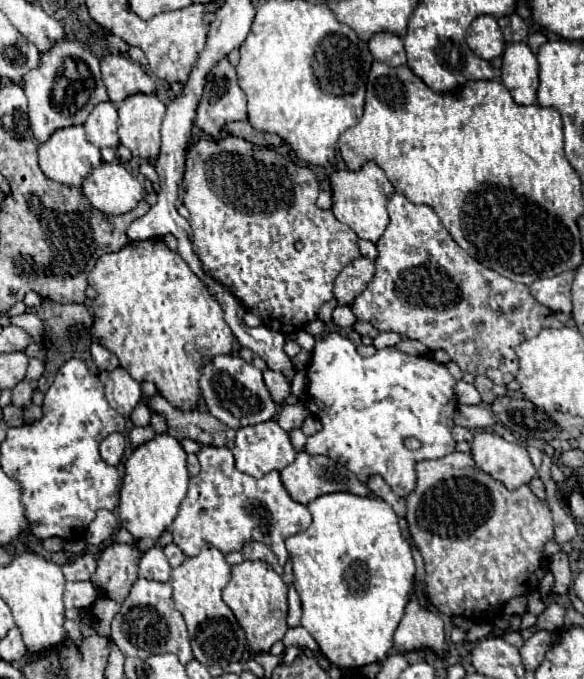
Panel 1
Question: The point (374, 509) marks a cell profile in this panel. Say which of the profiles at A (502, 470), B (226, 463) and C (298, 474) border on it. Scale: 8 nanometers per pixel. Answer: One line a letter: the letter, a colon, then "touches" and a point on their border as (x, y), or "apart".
A: apart
B: touches (298, 532)
C: touches (336, 492)

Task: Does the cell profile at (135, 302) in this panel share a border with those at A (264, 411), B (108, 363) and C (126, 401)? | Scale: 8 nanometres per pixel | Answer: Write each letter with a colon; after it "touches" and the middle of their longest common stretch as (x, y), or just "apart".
A: touches (201, 369)
B: touches (108, 350)
C: touches (129, 374)

